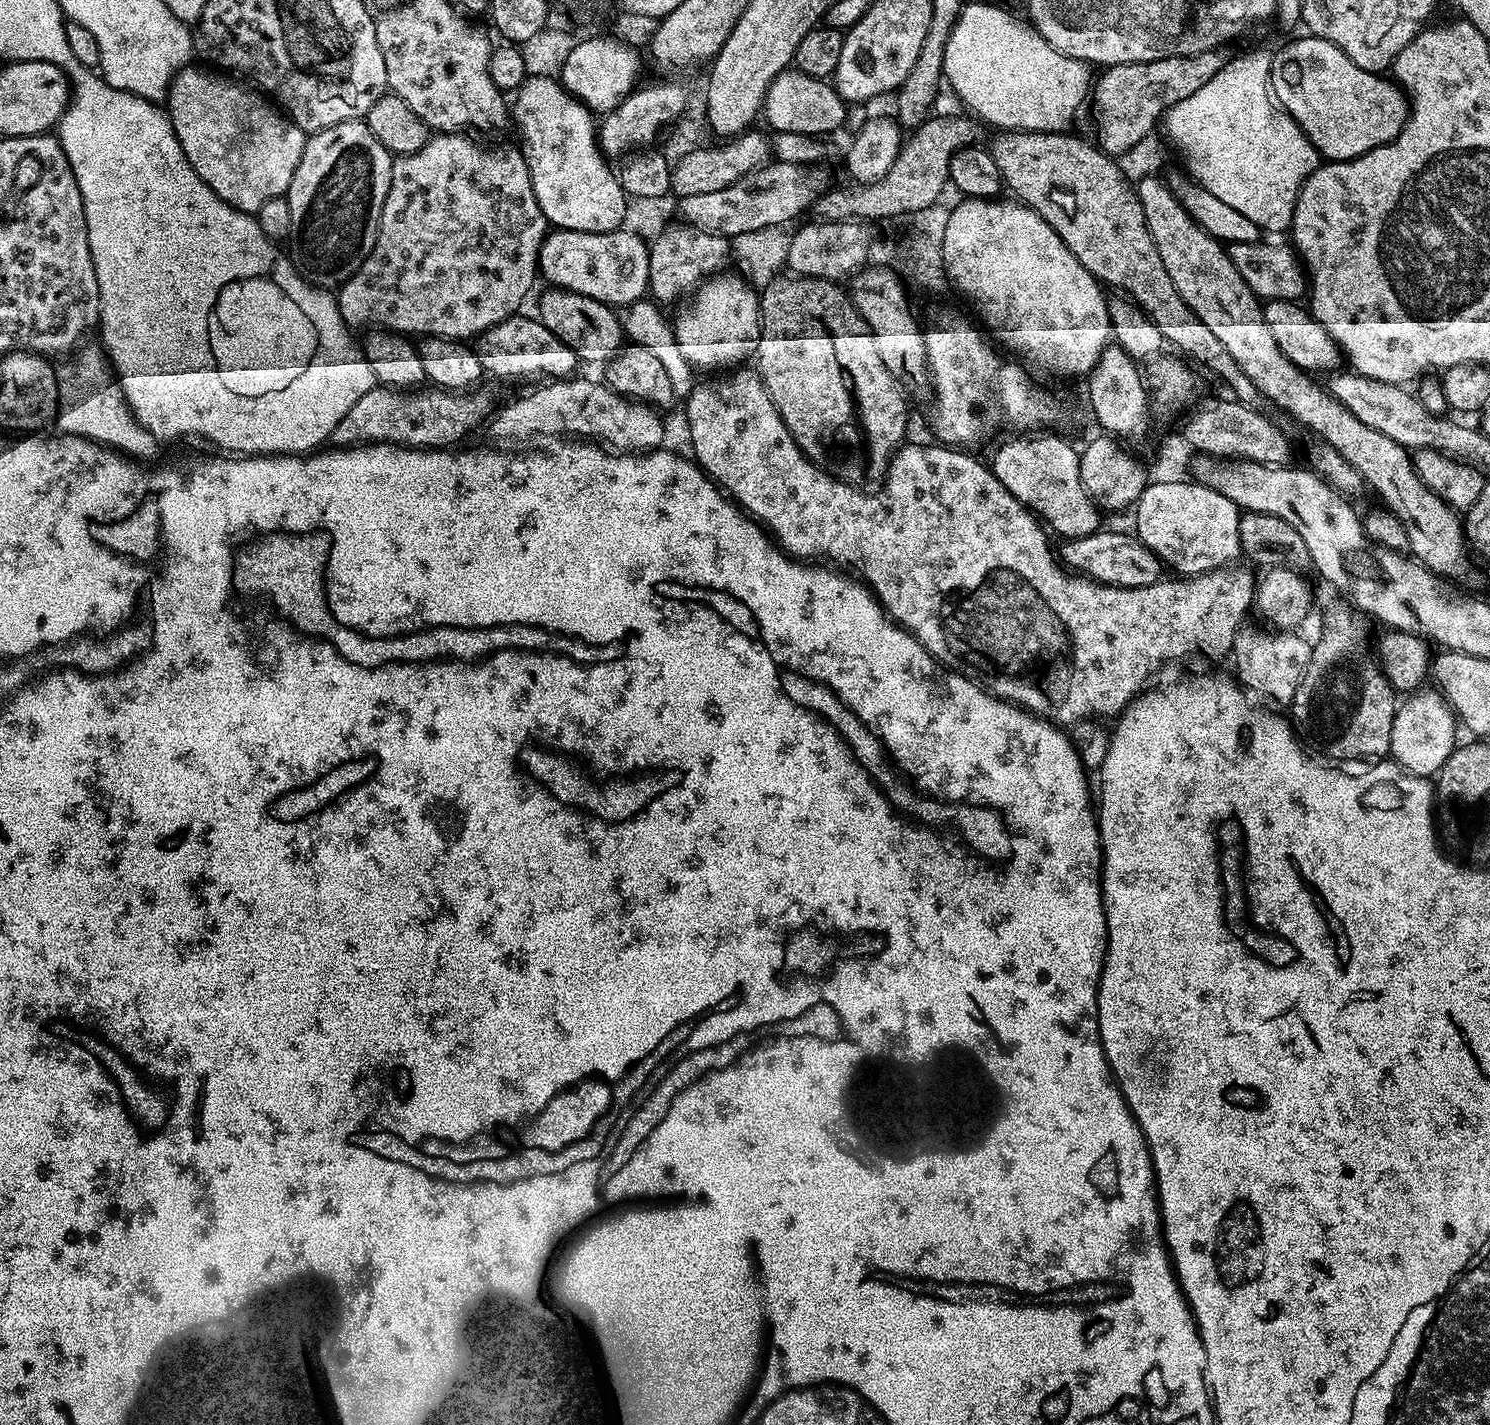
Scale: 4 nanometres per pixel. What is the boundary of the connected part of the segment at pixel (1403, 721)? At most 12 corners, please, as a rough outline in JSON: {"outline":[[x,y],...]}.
{"outline":[[1417,690],[1396,709],[1391,759],[1435,777],[1458,739],[1439,691]]}

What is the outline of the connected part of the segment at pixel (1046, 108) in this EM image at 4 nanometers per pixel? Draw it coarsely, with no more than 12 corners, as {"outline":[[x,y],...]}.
{"outline":[[968,2],[943,75],[996,130],[1067,129],[1094,76]]}

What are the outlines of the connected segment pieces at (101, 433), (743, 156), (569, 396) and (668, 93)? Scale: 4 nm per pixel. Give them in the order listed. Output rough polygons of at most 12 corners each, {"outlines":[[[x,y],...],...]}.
{"outlines":[[[107,355],[59,377],[55,427],[136,462],[161,445],[136,421]],[[749,130],[725,148],[673,163],[680,198],[713,193],[763,168],[770,140]],[[552,380],[487,421],[504,444],[583,438],[648,452],[655,407],[604,382]],[[680,80],[637,87],[598,124],[605,157],[644,150],[685,112]]]}

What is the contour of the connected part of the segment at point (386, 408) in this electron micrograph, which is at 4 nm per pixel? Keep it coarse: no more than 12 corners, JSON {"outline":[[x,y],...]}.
{"outline":[[371,388],[331,434],[336,448],[459,445],[491,394]]}

